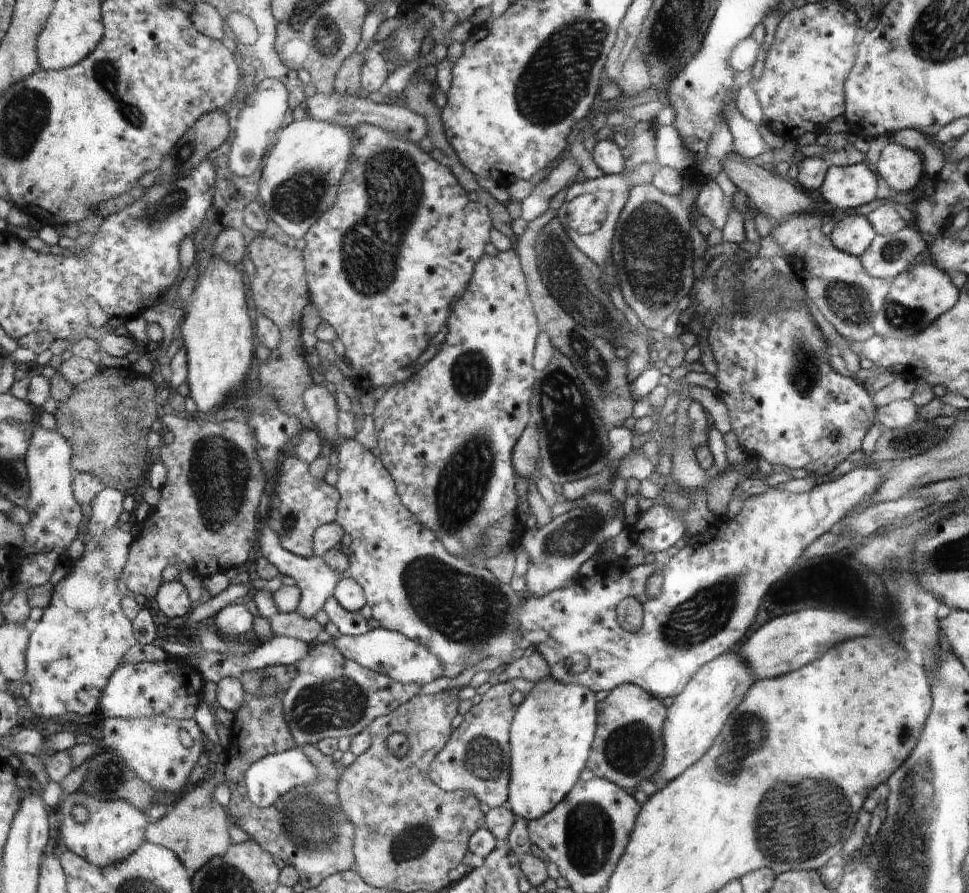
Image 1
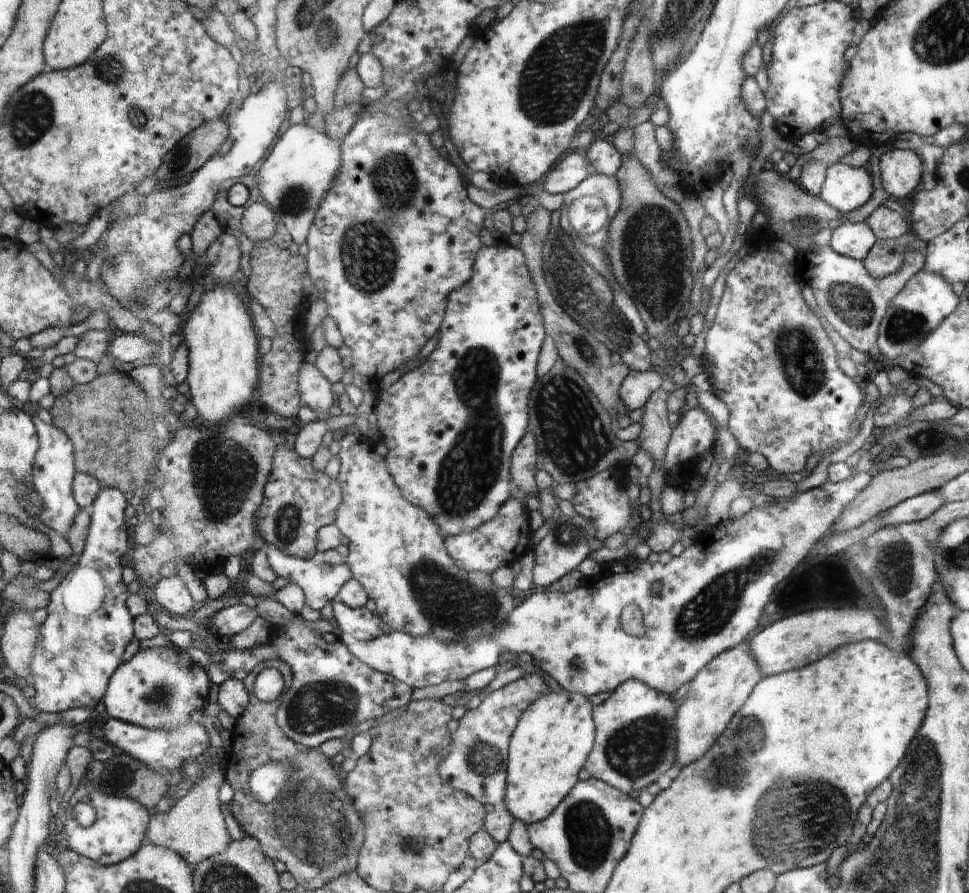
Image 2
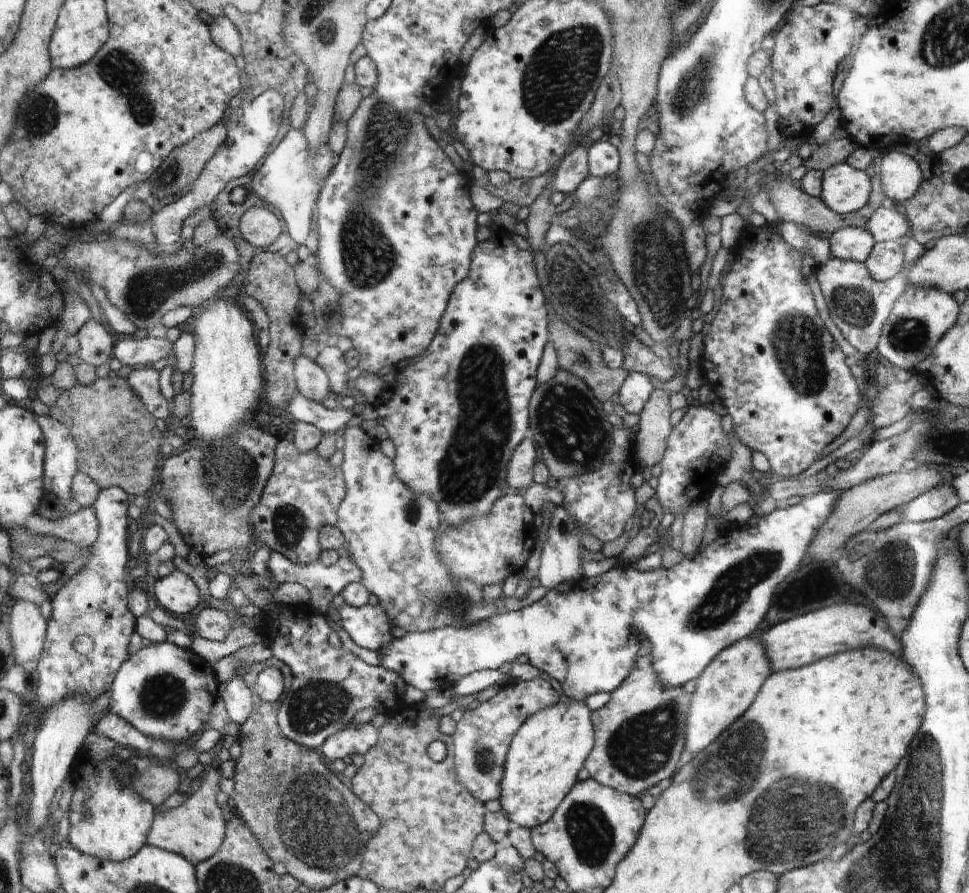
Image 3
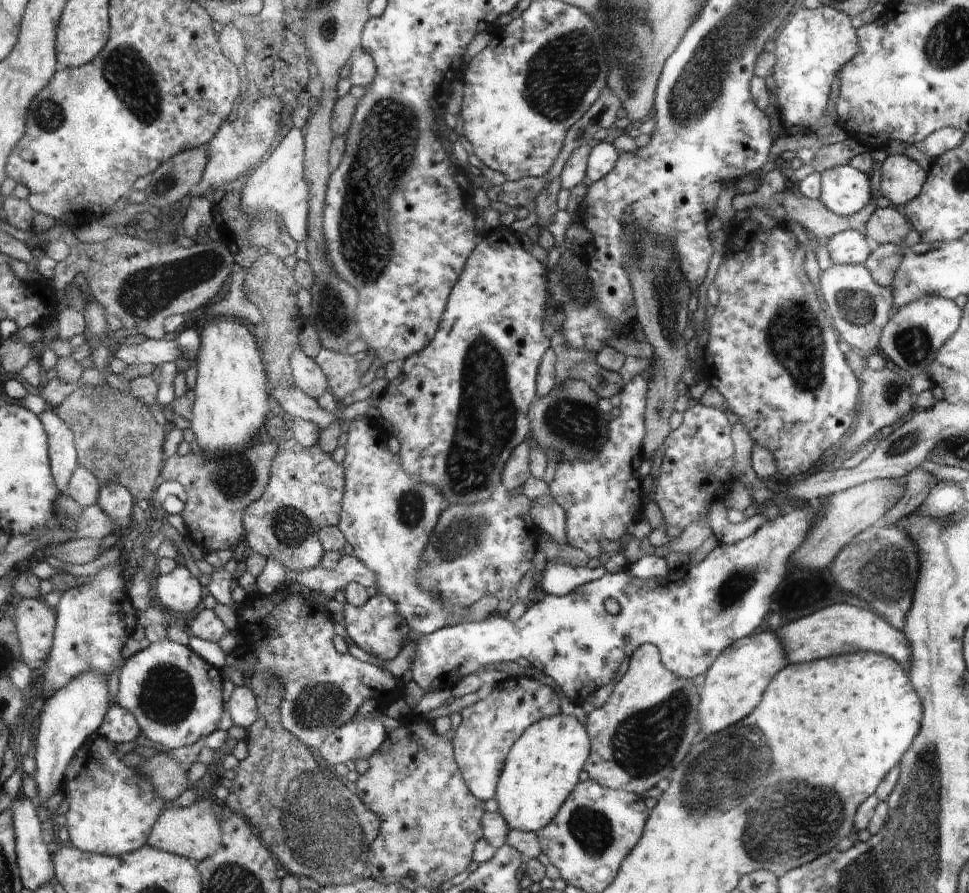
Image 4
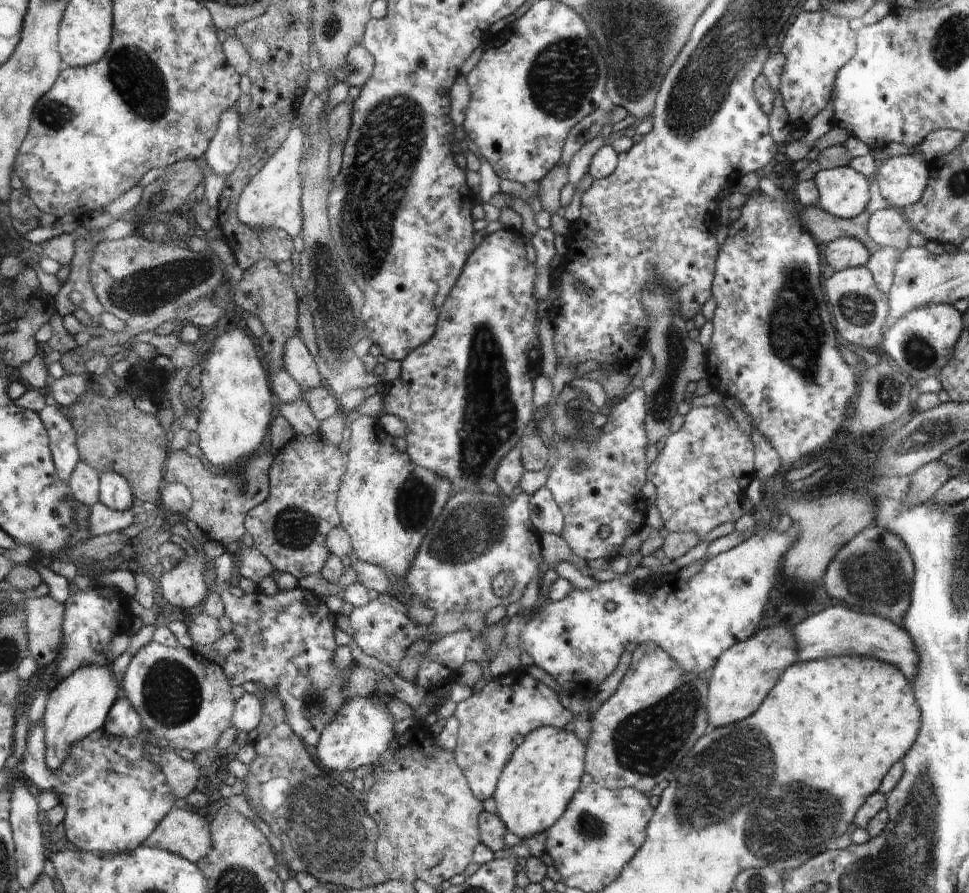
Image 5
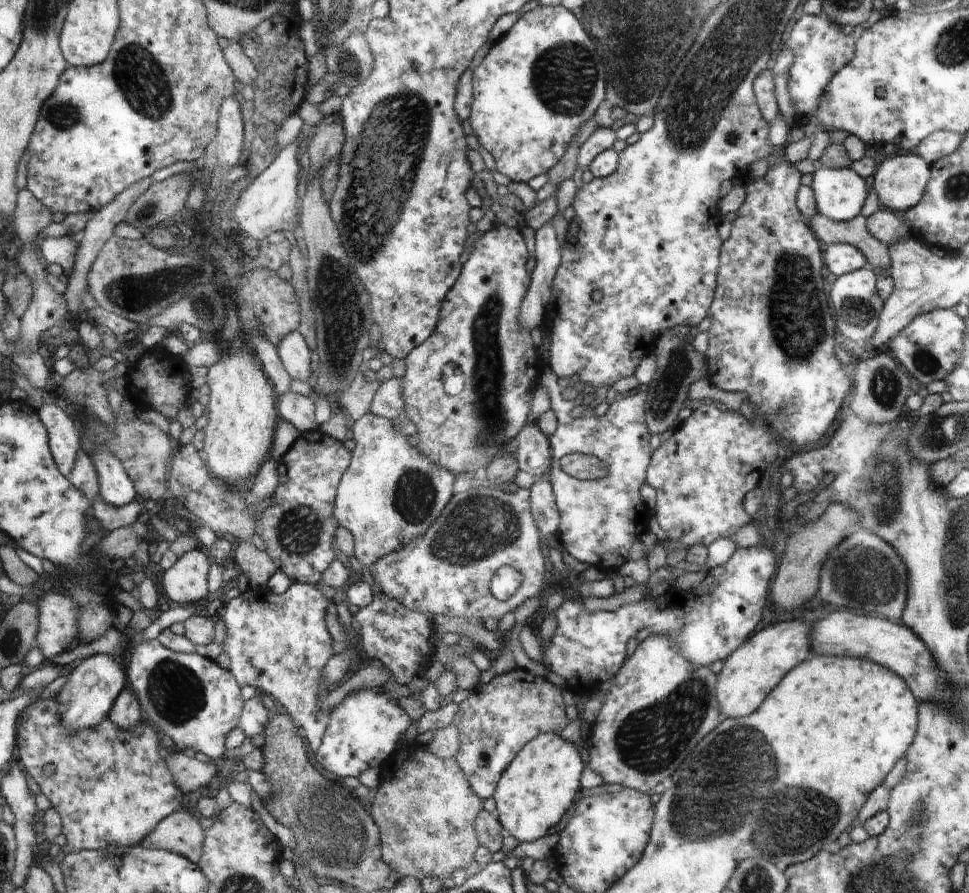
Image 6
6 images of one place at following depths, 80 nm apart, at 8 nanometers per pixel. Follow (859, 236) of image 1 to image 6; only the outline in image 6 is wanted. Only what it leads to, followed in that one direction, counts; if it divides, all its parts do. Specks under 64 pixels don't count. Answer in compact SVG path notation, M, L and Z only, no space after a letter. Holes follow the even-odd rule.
M835 243L826 248L826 265L828 272L838 277L868 267L868 262L857 247Z

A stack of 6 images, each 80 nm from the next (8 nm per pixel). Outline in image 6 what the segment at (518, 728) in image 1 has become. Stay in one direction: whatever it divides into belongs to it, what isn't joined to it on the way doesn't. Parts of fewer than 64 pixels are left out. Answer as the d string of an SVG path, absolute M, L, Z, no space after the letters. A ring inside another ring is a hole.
M554 732L538 734L517 756L518 762L514 762L514 766L506 770L506 778L497 783L493 794L495 815L504 833L514 836L518 843L534 842L542 838L552 826L556 827L566 810L572 806L574 794L580 788L582 760L574 746Z

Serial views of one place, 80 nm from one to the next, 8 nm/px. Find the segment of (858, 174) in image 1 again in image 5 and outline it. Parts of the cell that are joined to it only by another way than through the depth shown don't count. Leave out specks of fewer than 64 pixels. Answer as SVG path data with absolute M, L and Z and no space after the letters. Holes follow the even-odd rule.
M852 167L820 170L814 176L818 186L818 205L842 219L852 219L865 213L870 202L868 180Z

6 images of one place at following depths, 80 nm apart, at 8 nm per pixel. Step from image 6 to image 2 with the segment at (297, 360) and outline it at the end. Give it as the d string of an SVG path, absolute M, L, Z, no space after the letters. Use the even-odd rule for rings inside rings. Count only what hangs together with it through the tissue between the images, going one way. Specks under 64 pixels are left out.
M302 363L298 373L298 386L302 404L316 412L318 420L329 416L329 408L336 402L331 382L310 363Z

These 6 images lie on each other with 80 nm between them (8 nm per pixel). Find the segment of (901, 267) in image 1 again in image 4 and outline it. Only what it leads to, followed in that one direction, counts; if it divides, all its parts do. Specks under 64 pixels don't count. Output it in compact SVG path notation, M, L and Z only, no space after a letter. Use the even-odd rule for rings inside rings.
M884 243L869 254L864 265L876 284L883 287L891 286L906 249L905 246Z

